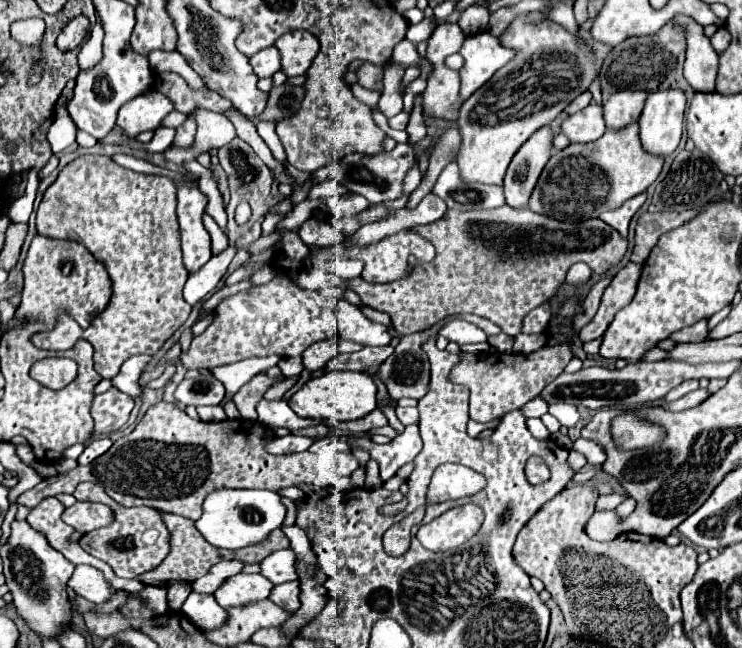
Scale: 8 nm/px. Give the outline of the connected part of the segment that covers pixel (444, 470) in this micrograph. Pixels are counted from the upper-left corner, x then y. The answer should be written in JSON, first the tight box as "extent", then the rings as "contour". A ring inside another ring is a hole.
{"extent":[428,464,486,502],"contour":[[[442,464],[436,468],[430,488],[428,502],[446,502],[454,498],[464,498],[480,492],[486,486],[486,478],[466,466]]]}

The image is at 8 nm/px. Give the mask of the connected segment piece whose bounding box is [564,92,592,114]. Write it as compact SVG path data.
M584 92L584 94L580 94L564 112L566 114L574 114L574 112L578 112L578 110L582 110L582 108L586 108L588 104L590 104L590 100L592 100L592 94L590 92Z

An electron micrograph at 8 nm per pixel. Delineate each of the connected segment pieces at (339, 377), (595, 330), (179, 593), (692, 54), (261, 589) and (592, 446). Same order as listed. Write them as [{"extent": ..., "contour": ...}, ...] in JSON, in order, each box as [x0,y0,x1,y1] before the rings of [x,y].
[{"extent":[288,372,376,422],"contour":[[[326,372],[320,378],[308,380],[288,404],[300,418],[326,418],[332,422],[358,420],[376,408],[376,384],[366,372]]]},{"extent":[580,262,642,342],"contour":[[[630,262],[628,266],[624,266],[616,274],[616,278],[612,280],[612,284],[606,288],[606,292],[602,296],[602,302],[600,302],[600,308],[598,308],[596,316],[592,318],[592,322],[588,322],[582,328],[582,332],[580,332],[582,340],[590,342],[590,340],[600,338],[606,332],[606,328],[610,326],[610,322],[614,320],[616,312],[632,302],[632,298],[636,294],[640,270],[642,270],[640,264]]]},{"extent":[168,584,190,610],"contour":[[[170,584],[168,586],[168,608],[180,610],[188,594],[190,594],[190,584]]]},{"extent":[674,16,718,92],"contour":[[[676,16],[674,20],[688,30],[684,78],[696,92],[714,92],[718,74],[718,54],[714,52],[710,40],[704,36],[702,26],[698,22],[688,16]]]},{"extent":[214,574,272,608],"contour":[[[236,574],[230,580],[226,580],[216,592],[214,598],[222,608],[232,608],[232,606],[246,606],[254,604],[258,600],[268,600],[272,592],[270,580],[266,580],[260,574]]]},{"extent":[574,438,606,466],"contour":[[[578,438],[574,442],[574,450],[582,452],[588,458],[588,464],[592,464],[592,466],[600,466],[606,460],[606,450],[598,442],[592,442],[586,438]]]}]

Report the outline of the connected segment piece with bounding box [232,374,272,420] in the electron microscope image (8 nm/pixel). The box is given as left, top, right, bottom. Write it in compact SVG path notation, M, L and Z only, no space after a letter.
M256 374L250 382L246 382L232 398L236 408L240 410L244 420L256 420L256 404L262 400L264 392L270 388L272 380L266 374Z

